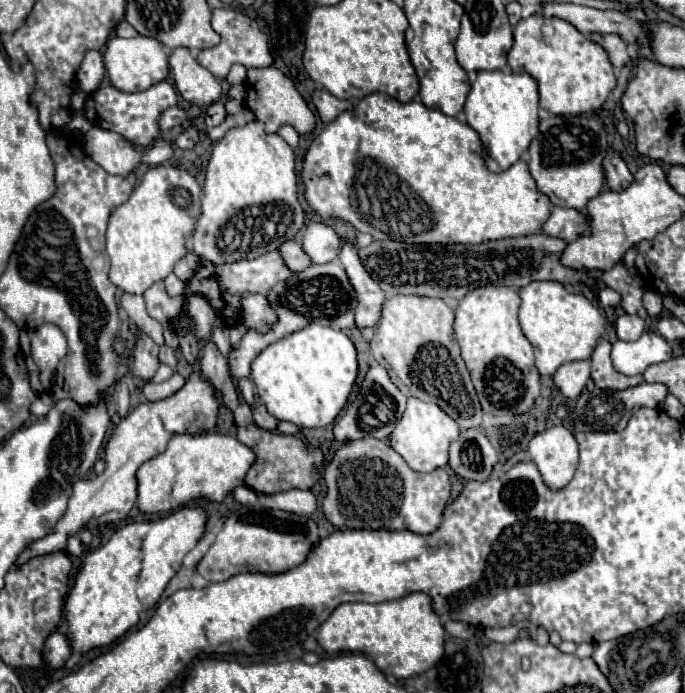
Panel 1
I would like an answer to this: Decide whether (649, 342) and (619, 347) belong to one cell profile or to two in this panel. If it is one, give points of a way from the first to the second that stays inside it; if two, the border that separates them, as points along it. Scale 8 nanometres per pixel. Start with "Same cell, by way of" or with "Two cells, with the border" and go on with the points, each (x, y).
Same cell, by way of (634, 349)

